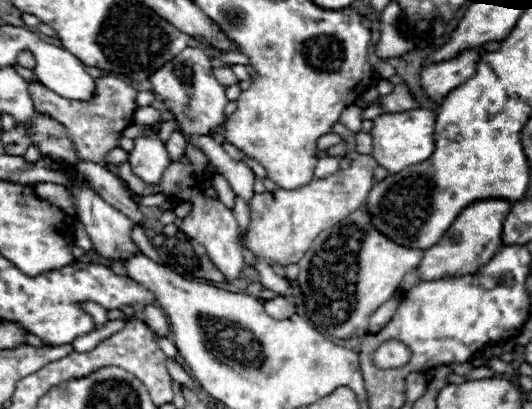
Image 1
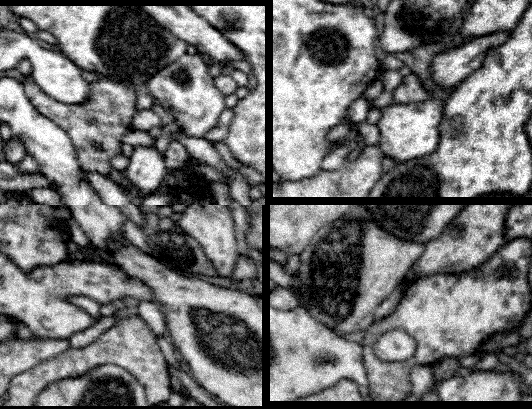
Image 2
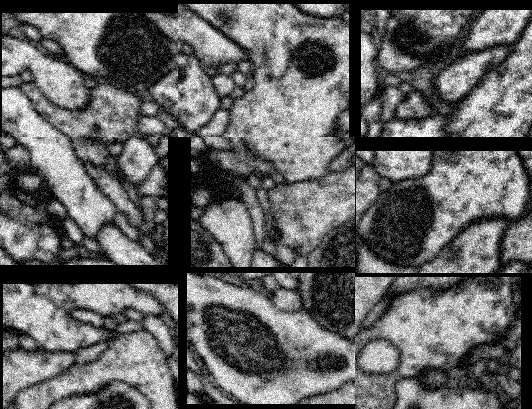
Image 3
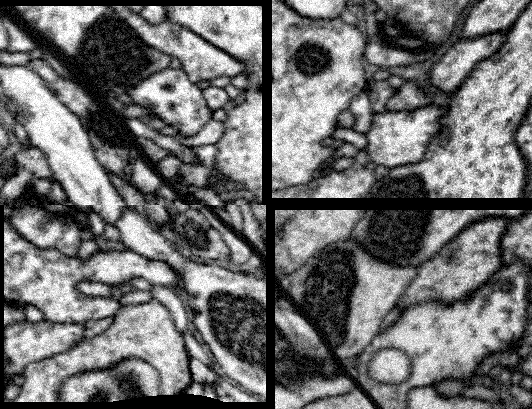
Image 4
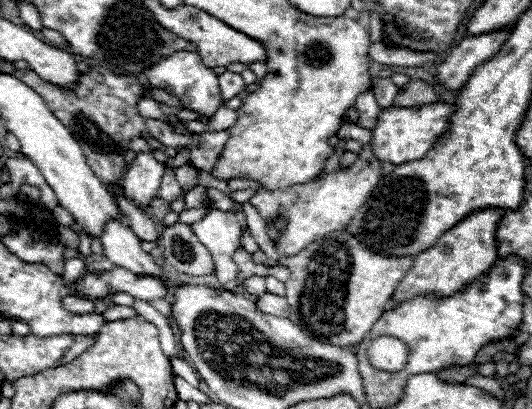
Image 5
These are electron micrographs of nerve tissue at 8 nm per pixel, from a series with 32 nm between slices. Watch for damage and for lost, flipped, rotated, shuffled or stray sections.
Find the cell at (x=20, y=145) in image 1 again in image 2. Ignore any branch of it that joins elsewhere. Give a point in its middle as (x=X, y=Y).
(x=14, y=151)

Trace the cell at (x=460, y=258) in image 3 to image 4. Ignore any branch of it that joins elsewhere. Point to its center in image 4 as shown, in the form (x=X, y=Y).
(x=473, y=258)

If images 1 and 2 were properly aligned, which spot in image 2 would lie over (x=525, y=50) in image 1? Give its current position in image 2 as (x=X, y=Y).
(x=531, y=42)

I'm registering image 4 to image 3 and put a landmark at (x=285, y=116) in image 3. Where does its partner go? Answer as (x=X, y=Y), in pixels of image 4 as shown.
(x=285, y=115)

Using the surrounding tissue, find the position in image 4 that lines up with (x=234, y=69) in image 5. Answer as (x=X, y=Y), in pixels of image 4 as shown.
(x=219, y=84)

